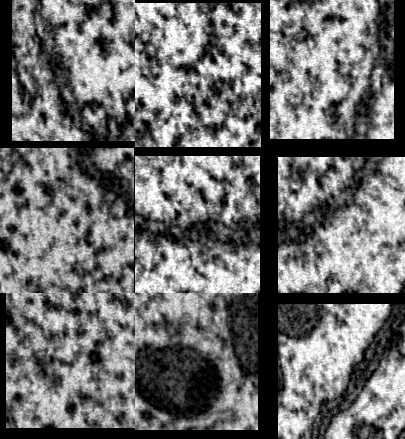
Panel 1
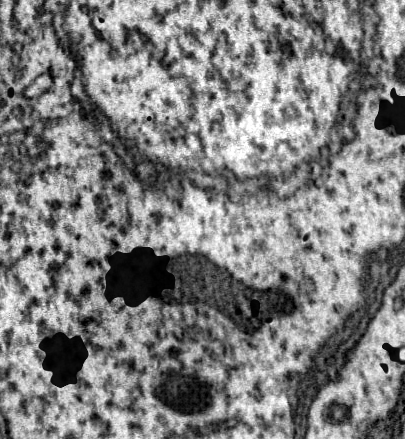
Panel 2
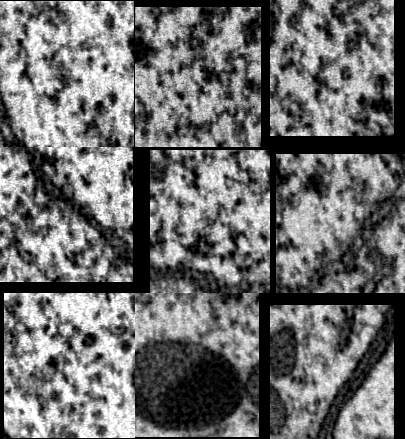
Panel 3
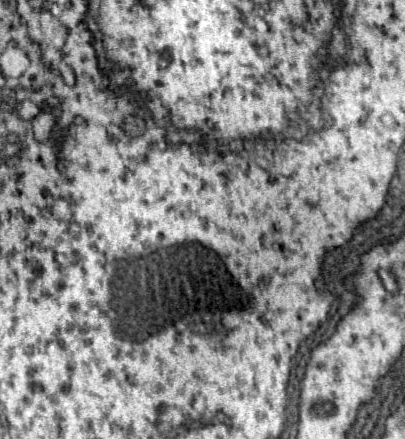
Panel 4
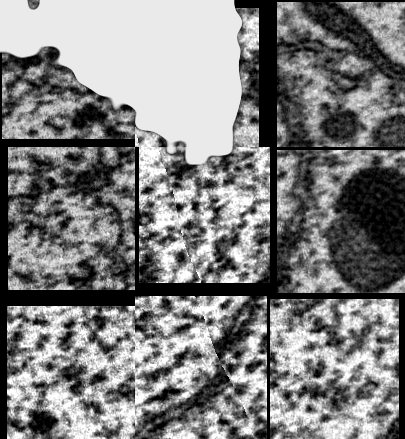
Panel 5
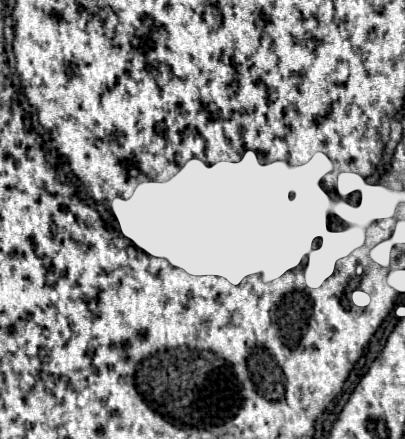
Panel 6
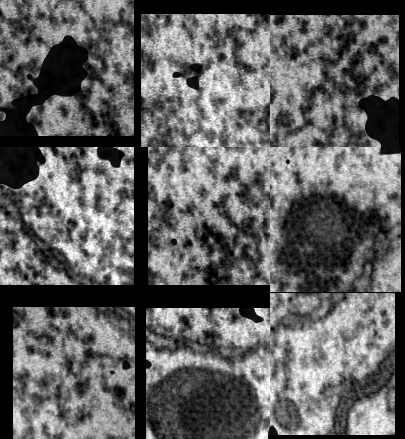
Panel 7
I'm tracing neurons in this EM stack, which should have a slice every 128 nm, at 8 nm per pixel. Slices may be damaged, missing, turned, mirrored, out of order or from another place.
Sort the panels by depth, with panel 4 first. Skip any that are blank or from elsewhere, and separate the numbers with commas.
4, 2, 1, 6, 3, 5, 7

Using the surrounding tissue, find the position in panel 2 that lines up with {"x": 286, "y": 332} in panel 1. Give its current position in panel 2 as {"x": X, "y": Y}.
{"x": 279, "y": 321}

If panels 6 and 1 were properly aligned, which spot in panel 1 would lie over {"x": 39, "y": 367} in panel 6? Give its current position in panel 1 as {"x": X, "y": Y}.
{"x": 44, "y": 355}

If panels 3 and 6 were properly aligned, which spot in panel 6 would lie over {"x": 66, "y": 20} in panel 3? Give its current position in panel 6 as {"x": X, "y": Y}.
{"x": 68, "y": 19}

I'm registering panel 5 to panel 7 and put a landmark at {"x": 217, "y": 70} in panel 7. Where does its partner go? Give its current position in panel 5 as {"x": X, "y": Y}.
{"x": 52, "y": 213}

